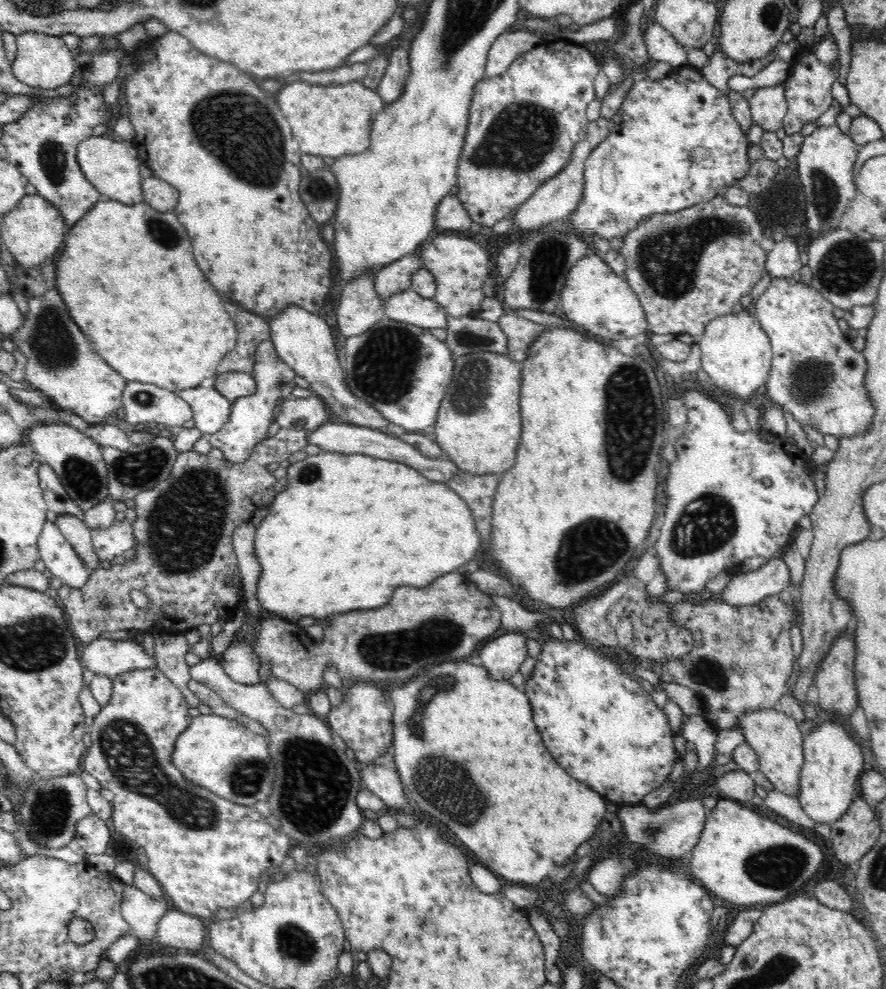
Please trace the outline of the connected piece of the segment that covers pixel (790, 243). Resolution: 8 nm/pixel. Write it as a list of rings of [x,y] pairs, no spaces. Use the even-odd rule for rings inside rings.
[[[794,238],[778,241],[767,254],[765,270],[773,278],[792,278],[802,268],[800,261],[800,248]]]

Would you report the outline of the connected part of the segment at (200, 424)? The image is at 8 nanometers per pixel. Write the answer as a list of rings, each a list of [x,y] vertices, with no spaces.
[[[212,383],[184,388],[178,391],[178,396],[191,407],[195,427],[201,433],[218,432],[230,418],[232,402],[220,395]]]

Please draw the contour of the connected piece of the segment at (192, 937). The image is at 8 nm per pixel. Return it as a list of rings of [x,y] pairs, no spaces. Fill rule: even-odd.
[[[172,907],[160,919],[152,942],[164,948],[172,947],[200,953],[204,936],[206,936],[204,920]]]

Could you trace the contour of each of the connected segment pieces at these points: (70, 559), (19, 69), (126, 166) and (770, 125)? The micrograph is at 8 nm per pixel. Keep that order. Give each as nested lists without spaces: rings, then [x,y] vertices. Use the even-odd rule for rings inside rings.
[[[46,521],[36,540],[40,558],[45,568],[50,570],[55,583],[63,583],[72,588],[82,588],[88,582],[93,570],[78,559],[78,553],[60,532],[55,522]]]
[[[22,32],[16,35],[17,51],[14,62],[11,64],[15,77],[32,86],[42,90],[56,90],[60,86],[66,86],[72,78],[74,70],[78,68],[72,51],[66,46],[64,39],[60,36],[45,35],[40,32]]]
[[[104,135],[90,136],[82,140],[77,148],[77,161],[85,177],[96,187],[96,190],[112,200],[122,204],[143,202],[138,151],[132,141],[117,142]]]
[[[783,85],[766,86],[755,90],[749,100],[749,107],[753,121],[763,131],[776,134],[783,129],[784,116],[787,112],[787,102]]]

